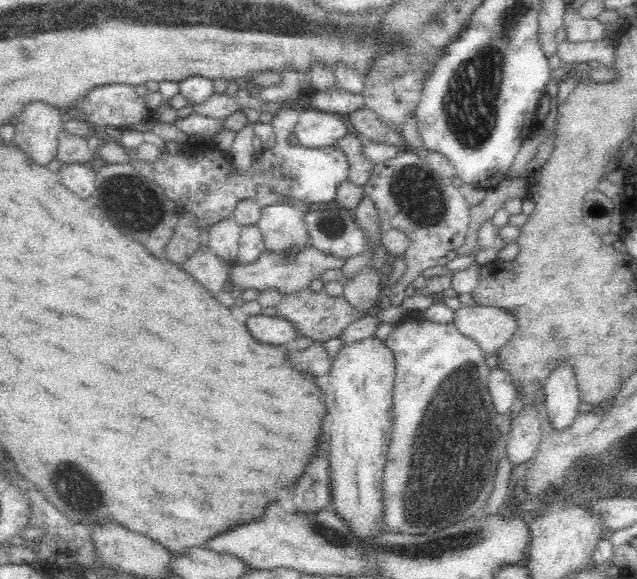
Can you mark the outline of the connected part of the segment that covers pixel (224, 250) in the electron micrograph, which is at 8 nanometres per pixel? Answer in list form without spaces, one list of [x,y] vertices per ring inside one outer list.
[[[234,219],[218,222],[218,224],[209,228],[208,249],[214,253],[218,260],[229,265],[234,263],[239,249],[241,228],[239,224],[235,223]]]

